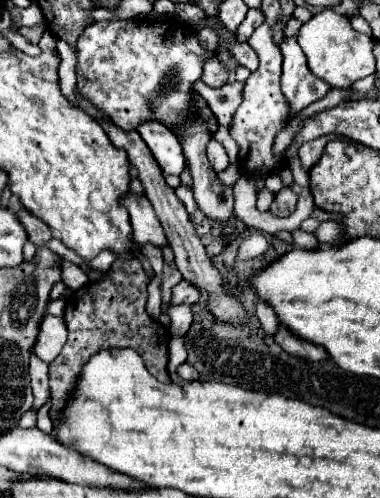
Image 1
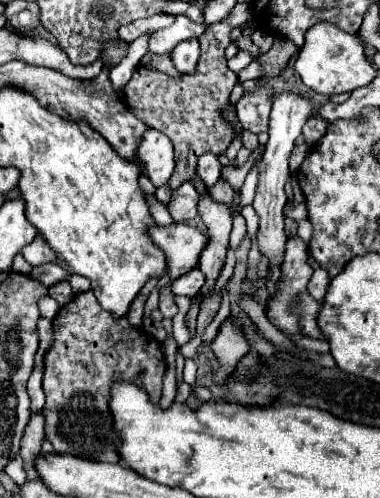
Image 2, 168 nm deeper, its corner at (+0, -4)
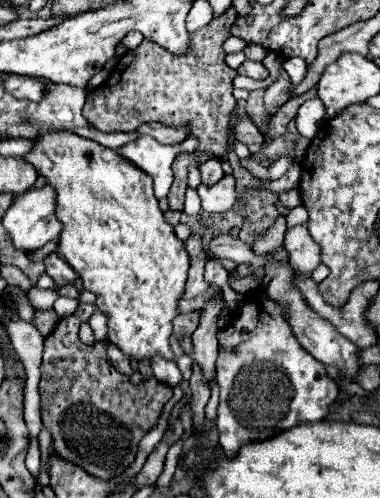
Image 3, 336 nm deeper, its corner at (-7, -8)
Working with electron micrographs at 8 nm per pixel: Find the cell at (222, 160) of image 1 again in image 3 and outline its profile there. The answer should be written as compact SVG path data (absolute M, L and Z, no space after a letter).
M211 158L211 160L203 162L199 166L199 170L201 170L201 176L203 176L203 184L207 184L207 186L217 184L225 176L225 172L221 168L221 160L217 160L217 158Z

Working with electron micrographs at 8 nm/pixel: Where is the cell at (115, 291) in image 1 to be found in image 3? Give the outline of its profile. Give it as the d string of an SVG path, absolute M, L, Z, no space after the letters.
M79 304L77 312L71 316L65 316L57 322L55 330L45 338L45 352L43 352L43 364L41 364L41 412L43 412L43 426L53 436L53 454L59 454L63 460L83 468L87 474L109 480L117 474L121 474L137 454L139 440L145 436L149 428L155 426L163 406L173 396L173 388L169 384L161 384L157 378L153 378L153 384L149 380L143 380L141 384L133 384L129 376L115 370L107 358L107 346L109 342L95 342L95 344L83 344L79 340L79 326L83 322L89 322L93 310L97 310L95 304Z

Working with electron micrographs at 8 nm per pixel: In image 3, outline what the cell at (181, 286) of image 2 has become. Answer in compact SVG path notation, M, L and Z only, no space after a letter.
M207 260L207 264L205 264L205 282L209 282L211 286L225 288L227 278L229 278L229 272L223 268L223 264L219 260Z

